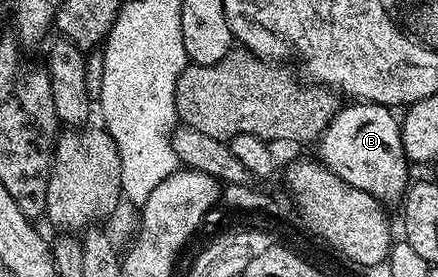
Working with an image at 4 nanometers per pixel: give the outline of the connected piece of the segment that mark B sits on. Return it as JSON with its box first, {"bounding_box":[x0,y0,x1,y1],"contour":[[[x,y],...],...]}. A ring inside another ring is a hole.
{"bounding_box":[320,101,411,204],"contour":[[[354,101],[345,105],[338,109],[337,115],[330,120],[329,126],[320,136],[320,161],[333,170],[335,176],[347,180],[347,184],[355,184],[355,188],[363,188],[363,192],[375,196],[383,204],[390,204],[389,202],[393,201],[396,203],[407,189],[401,182],[401,164],[403,164],[403,180],[411,180],[411,163],[405,157],[398,115],[393,115],[396,113],[390,107],[380,106],[374,102]]]}

